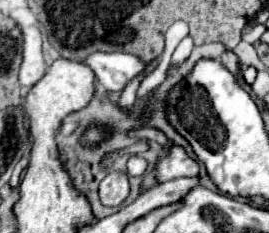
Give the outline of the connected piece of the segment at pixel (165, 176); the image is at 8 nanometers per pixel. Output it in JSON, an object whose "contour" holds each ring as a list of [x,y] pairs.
{"contour":[[[173,146],[171,152],[165,156],[165,160],[161,162],[161,166],[155,166],[151,170],[151,176],[145,178],[145,182],[141,184],[141,192],[161,184],[161,182],[167,182],[167,180],[173,180],[173,178],[181,178],[181,176],[197,176],[199,172],[199,164],[187,156],[183,152],[183,148],[179,146]]]}

